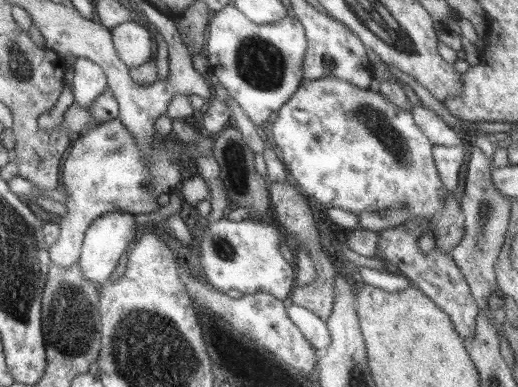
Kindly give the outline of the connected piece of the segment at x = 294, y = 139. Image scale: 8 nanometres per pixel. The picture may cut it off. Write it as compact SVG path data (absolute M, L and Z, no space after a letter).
M327 76L325 78L318 78L317 80L303 79L297 92L281 107L277 119L268 125L269 144L272 145L279 153L280 158L285 162L288 169L289 178L297 185L300 192L305 197L313 197L315 201L326 207L337 207L357 216L365 212L381 212L386 209L391 211L402 207L409 209L411 213L411 220L423 220L423 222L430 222L431 218L439 214L439 210L443 208L445 198L450 195L450 191L446 185L441 181L436 163L432 157L433 147L432 142L419 130L419 126L415 124L413 115L410 110L403 110L397 108L391 102L387 102L381 94L373 91L359 89L356 86L345 82L335 76Z

